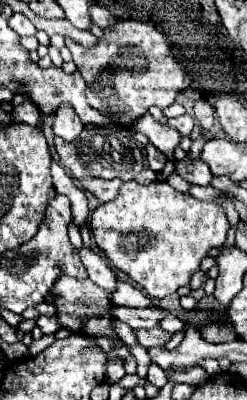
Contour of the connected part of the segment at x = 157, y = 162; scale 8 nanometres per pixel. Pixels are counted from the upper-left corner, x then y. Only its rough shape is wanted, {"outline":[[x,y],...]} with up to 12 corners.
{"outline":[[152,144],[146,146],[146,162],[154,172],[164,170],[166,156]]}

